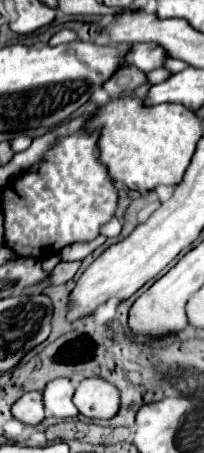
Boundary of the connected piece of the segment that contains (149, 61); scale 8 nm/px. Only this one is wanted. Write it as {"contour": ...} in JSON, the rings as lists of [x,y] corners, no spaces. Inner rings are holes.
{"contour":[[[156,42],[132,46],[132,52],[130,52],[130,62],[136,68],[140,68],[142,72],[150,72],[150,70],[160,68],[166,58],[168,58],[166,50],[162,46],[156,46]]]}

